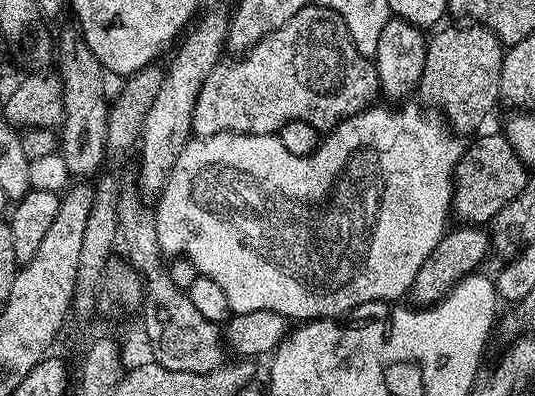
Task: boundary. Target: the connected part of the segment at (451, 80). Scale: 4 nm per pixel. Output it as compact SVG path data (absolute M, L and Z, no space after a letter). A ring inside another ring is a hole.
M445 24L437 28L427 42L425 67L418 84L419 100L428 107L444 105L453 126L468 124L476 129L491 115L496 101L498 105L501 100L500 80L506 47L484 25L456 24L460 25Z

